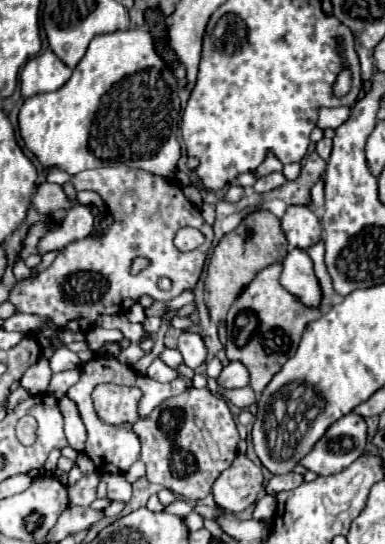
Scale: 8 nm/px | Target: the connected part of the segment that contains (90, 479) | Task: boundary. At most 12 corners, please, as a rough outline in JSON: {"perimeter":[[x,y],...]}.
{"perimeter":[[83,476],[69,486],[71,506],[89,506],[97,499],[101,476]]}

